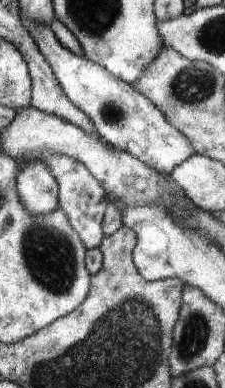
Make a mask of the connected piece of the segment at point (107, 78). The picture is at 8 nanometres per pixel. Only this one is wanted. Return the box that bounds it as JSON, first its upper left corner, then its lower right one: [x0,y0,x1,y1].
[21,16,195,176]

